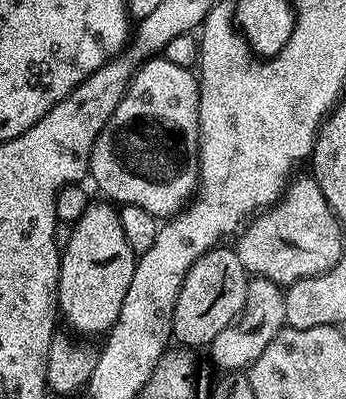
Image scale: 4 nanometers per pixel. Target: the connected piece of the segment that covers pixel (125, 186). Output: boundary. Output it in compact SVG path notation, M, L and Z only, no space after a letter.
M151 56L136 69L127 95L117 104L109 124L97 136L91 153L90 181L99 185L104 199L124 206L145 208L163 220L183 209L192 197L199 167L199 79L191 70L173 64L168 58Z

